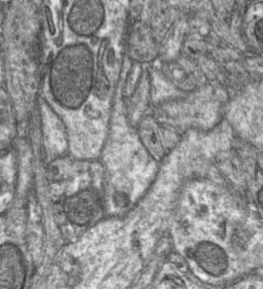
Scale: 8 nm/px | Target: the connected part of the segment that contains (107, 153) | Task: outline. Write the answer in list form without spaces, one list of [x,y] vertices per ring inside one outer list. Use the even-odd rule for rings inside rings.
[[[125,53],[122,67],[113,96],[108,138],[103,146],[100,161],[105,169],[104,178],[104,214],[105,217],[123,217],[147,193],[154,182],[159,169],[159,163],[142,144],[137,129],[133,127],[127,117],[127,99],[124,88],[127,76],[132,68],[133,60]],[[117,194],[125,194],[128,198],[126,206],[120,206],[115,200]]]

